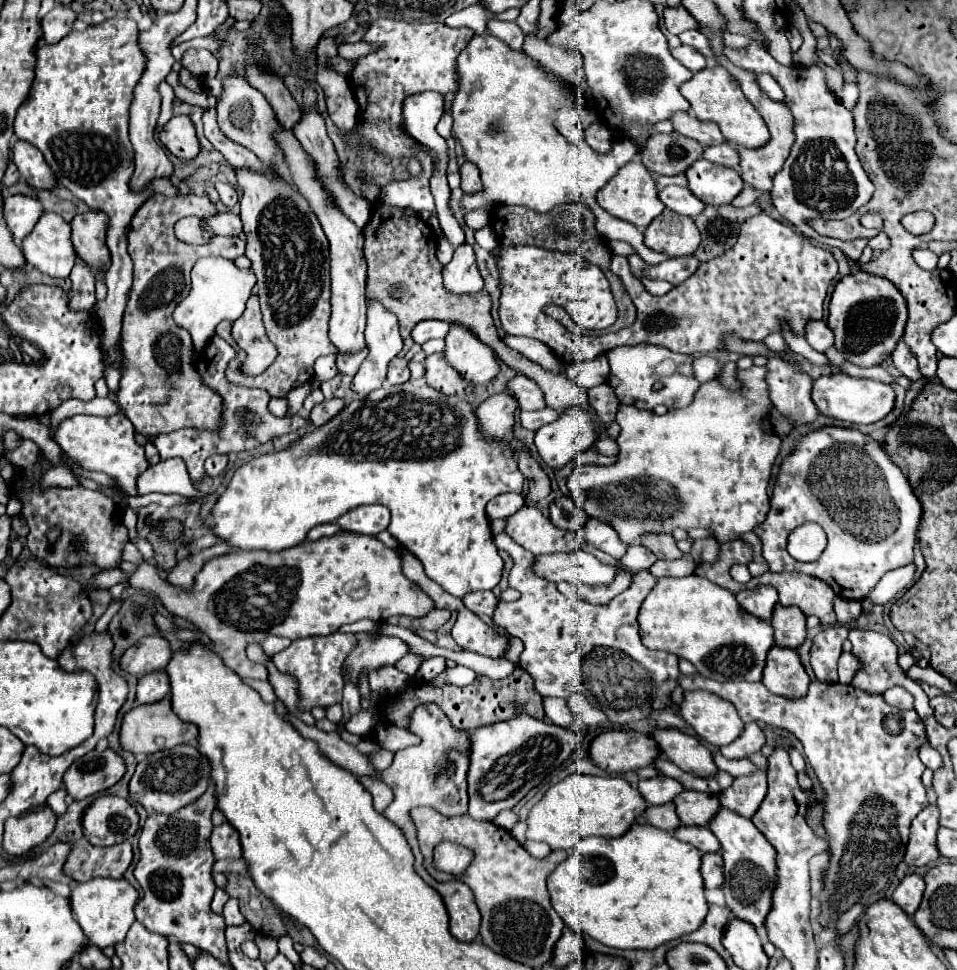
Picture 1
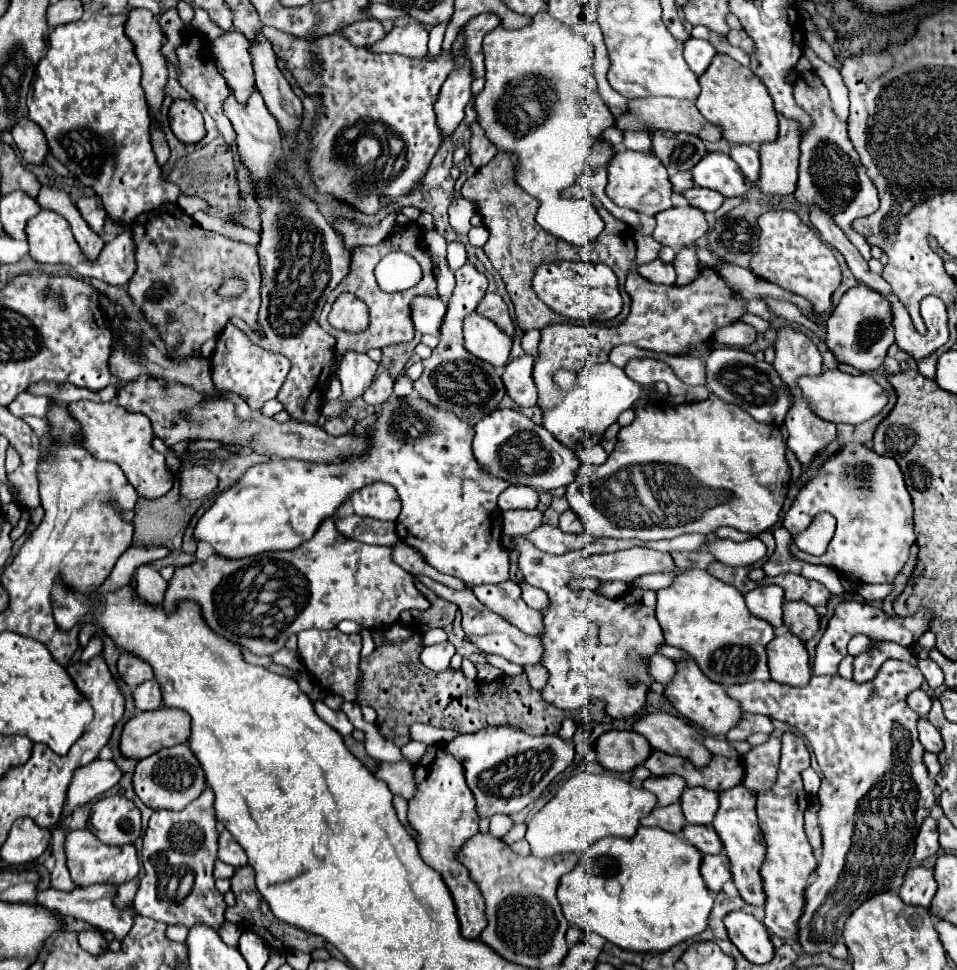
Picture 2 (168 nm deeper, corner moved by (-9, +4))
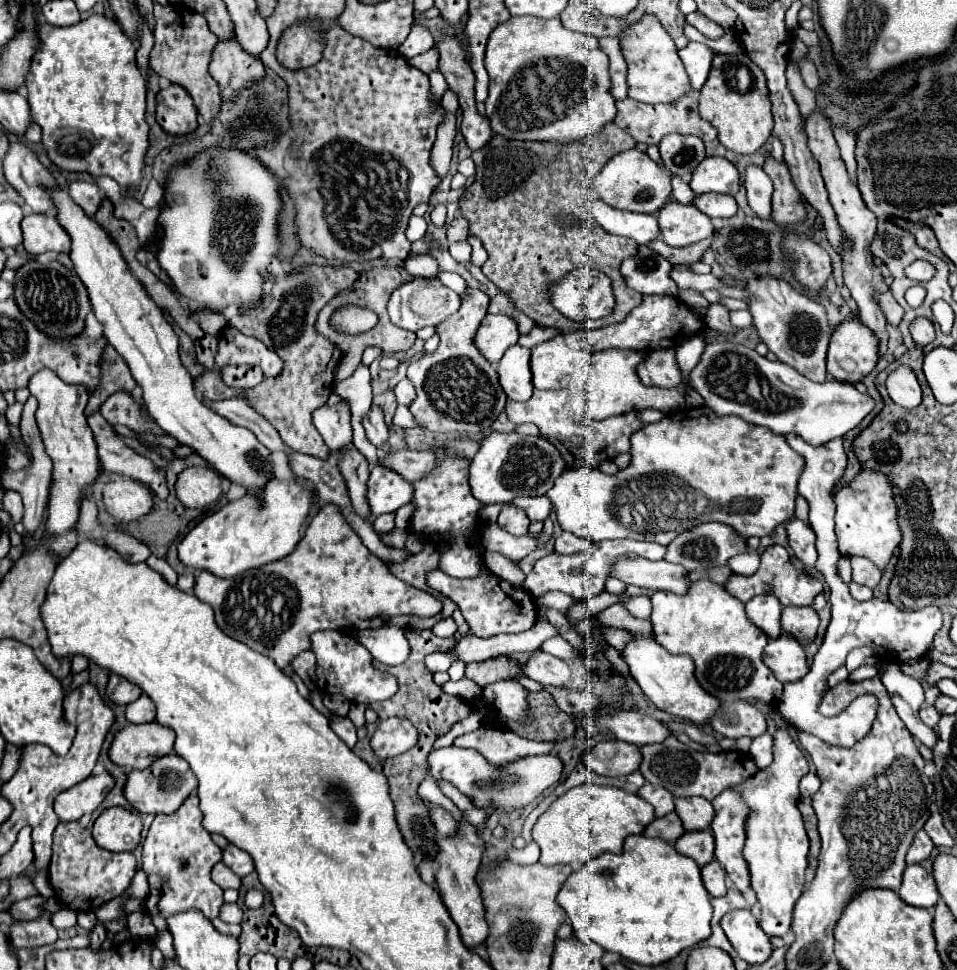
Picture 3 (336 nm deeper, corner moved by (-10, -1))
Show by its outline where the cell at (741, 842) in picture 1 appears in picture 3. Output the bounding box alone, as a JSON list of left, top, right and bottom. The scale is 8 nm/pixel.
[711,789,751,893]

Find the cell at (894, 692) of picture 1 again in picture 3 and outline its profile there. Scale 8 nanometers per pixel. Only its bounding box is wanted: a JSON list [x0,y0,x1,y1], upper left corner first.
[919,707,941,727]

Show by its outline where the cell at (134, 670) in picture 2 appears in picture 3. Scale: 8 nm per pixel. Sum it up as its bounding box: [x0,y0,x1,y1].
[107,673,141,705]

